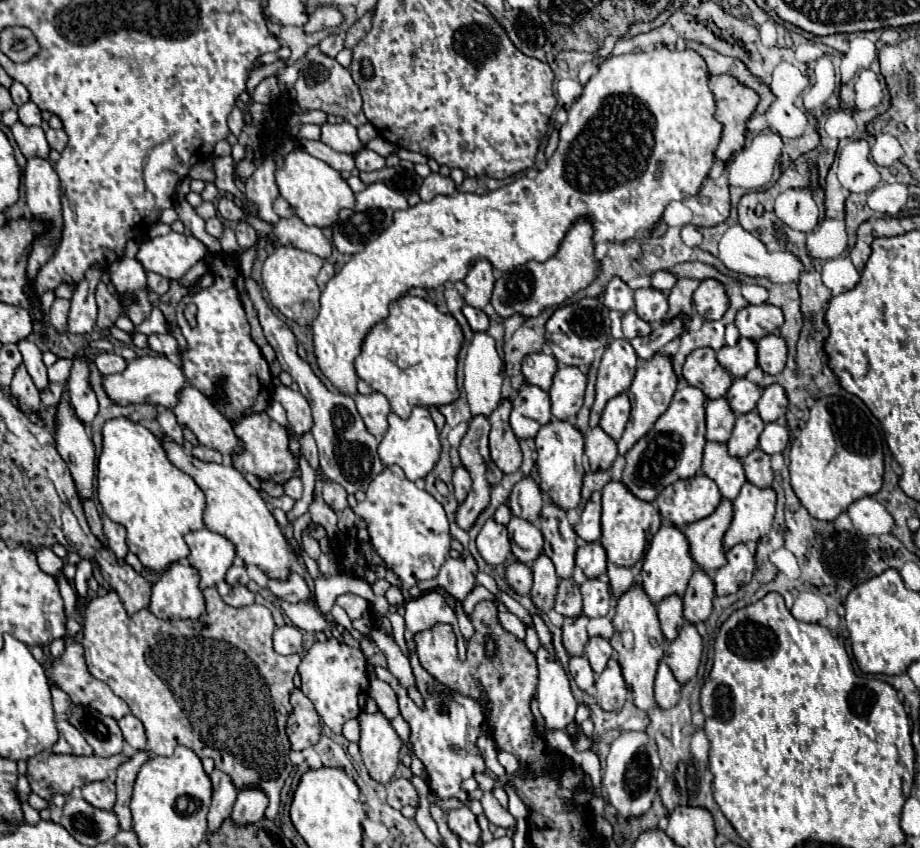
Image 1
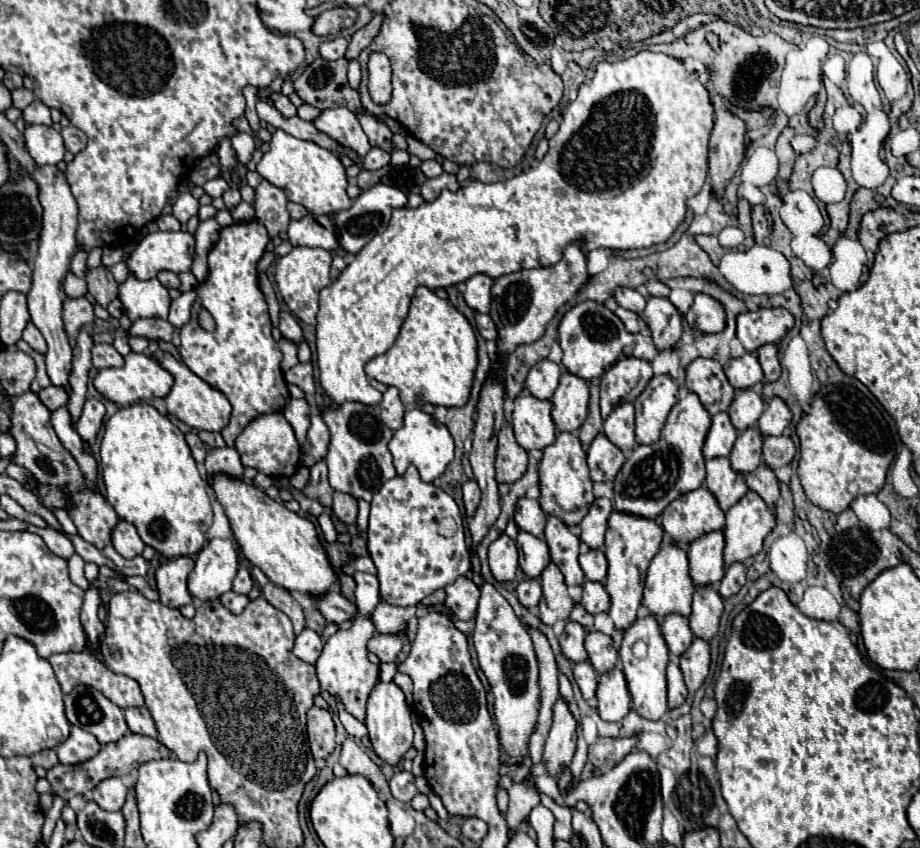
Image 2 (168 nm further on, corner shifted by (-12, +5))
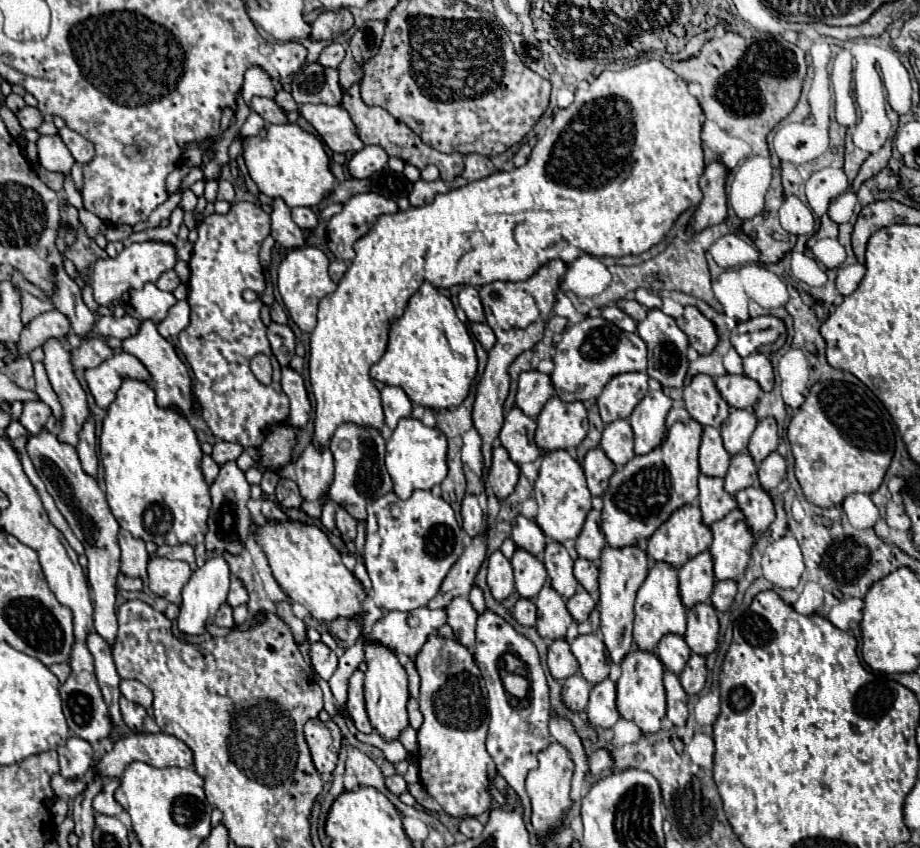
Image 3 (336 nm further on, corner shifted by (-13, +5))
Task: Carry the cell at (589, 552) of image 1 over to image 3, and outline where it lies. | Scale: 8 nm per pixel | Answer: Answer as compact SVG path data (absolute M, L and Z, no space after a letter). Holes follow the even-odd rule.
M577 558L575 560L575 578L593 598L599 596L599 568L595 562Z

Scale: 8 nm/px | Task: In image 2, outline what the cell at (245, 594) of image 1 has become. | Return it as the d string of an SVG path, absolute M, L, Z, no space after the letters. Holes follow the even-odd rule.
M228 592L228 594L222 594L222 596L220 596L220 602L222 602L232 614L240 614L240 612L244 610L244 606L246 606L250 600L248 600L248 596Z

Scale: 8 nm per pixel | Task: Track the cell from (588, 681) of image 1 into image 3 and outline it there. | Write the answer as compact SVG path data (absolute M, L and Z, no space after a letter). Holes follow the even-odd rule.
M573 674L563 680L563 700L567 702L569 708L577 712L585 710L589 702L589 694L591 694L591 686L589 682L585 682L585 678L581 678L581 674Z

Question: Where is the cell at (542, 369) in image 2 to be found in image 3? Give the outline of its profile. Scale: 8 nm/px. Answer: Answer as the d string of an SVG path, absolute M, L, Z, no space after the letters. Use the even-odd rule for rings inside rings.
M529 370L521 374L517 390L517 406L525 414L535 418L551 396L553 396L553 382L549 382L549 374L543 374L539 370Z

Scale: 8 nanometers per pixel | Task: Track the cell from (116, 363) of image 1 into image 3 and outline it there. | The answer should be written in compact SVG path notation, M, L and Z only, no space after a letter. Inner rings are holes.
M87 338L77 350L71 350L75 368L95 368L113 356L113 348L103 338Z

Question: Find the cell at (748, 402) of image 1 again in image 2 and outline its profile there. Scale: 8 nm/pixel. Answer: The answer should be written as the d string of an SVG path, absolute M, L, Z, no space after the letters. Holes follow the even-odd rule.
M742 390L736 394L736 398L732 400L732 406L728 408L730 422L738 432L754 428L760 414L764 412L764 406L766 406L764 400L754 390Z

